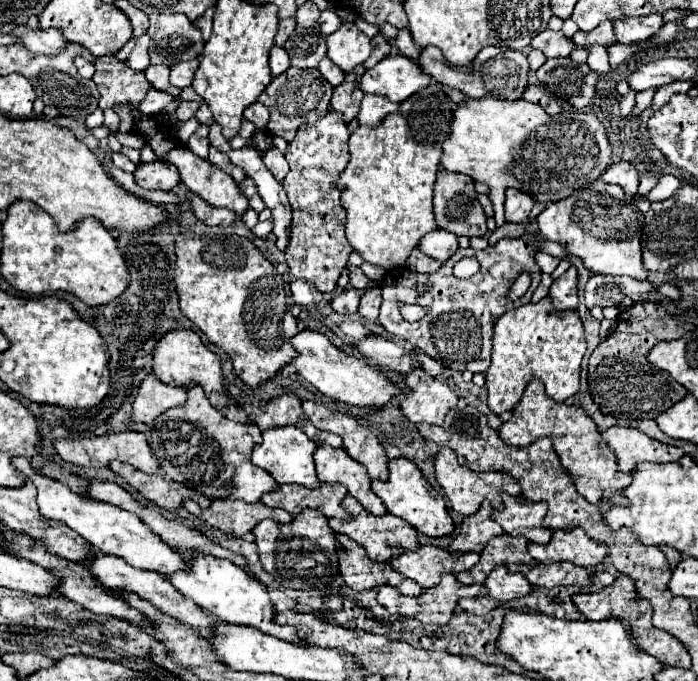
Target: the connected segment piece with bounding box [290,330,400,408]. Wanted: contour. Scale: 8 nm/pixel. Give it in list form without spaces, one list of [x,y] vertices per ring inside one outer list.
[[[302,330],[298,332],[290,344],[298,352],[298,356],[290,362],[296,372],[306,378],[310,384],[314,384],[324,396],[332,400],[340,400],[352,406],[374,406],[380,408],[384,406],[390,396],[398,394],[400,390],[388,382],[388,378],[374,366],[366,364],[366,360],[358,360],[354,356],[348,356],[346,352],[338,350],[324,334],[312,332],[312,330]]]

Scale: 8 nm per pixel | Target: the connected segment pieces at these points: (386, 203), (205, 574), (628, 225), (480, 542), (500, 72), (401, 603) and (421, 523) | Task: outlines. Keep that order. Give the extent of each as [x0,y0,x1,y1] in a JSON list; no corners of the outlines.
[[338,84,454,270],[166,550,300,644],[536,180,648,280],[448,502,504,552],[418,46,528,100],[378,574,462,624],[372,458,454,536]]

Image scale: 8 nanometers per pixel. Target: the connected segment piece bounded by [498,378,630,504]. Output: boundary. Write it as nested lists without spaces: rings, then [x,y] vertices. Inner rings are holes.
[[[532,380],[518,406],[510,412],[512,416],[502,422],[498,434],[506,444],[514,446],[528,446],[538,438],[548,436],[554,444],[554,452],[560,458],[560,464],[564,470],[570,474],[578,494],[582,494],[588,502],[598,504],[602,498],[608,498],[614,504],[622,504],[622,490],[630,484],[630,476],[618,472],[616,466],[616,456],[610,452],[606,442],[602,442],[596,424],[592,418],[582,410],[580,406],[568,406],[568,404],[558,404],[544,392],[544,382],[542,380]]]

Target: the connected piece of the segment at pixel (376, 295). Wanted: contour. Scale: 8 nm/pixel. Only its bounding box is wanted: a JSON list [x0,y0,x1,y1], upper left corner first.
[358,286,380,322]

